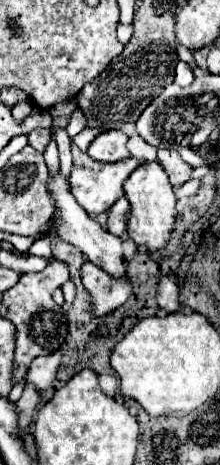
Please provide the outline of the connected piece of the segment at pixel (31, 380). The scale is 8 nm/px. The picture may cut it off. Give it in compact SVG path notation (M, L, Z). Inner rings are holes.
M56 351L56 355L34 359L28 373L26 373L26 377L24 377L26 385L34 385L34 389L38 393L46 391L52 385L52 381L56 379L60 357L62 357L62 351Z

